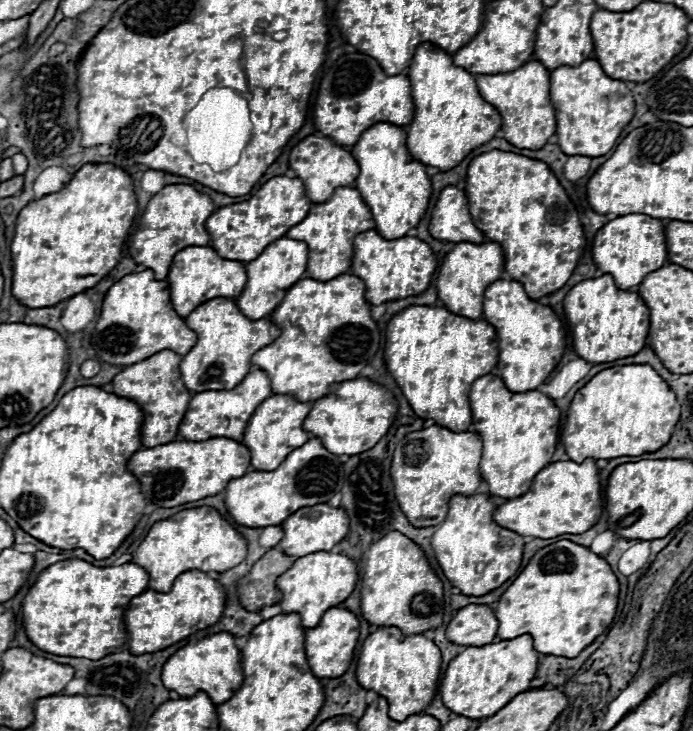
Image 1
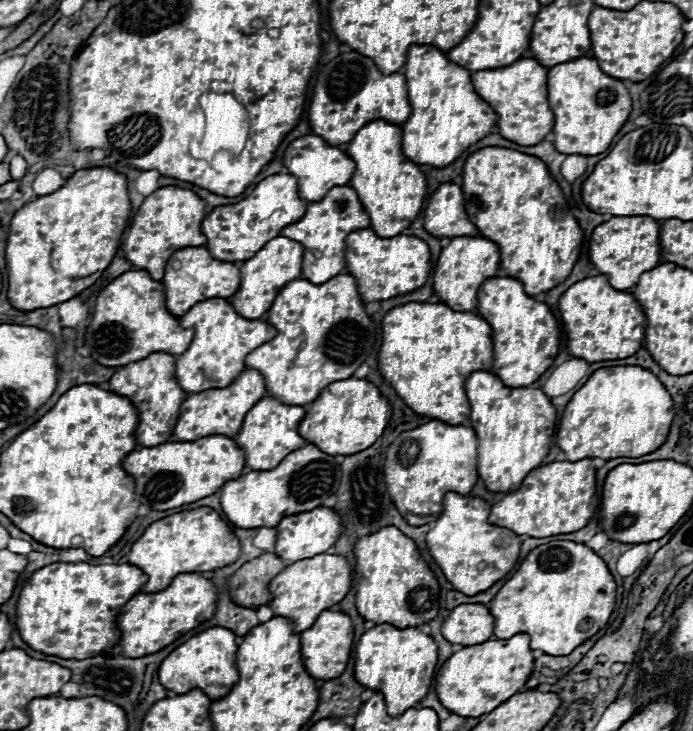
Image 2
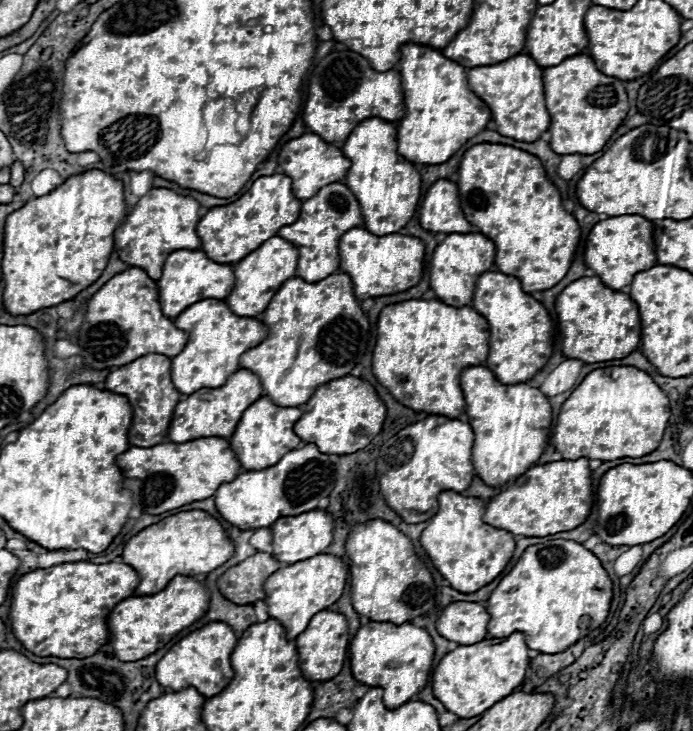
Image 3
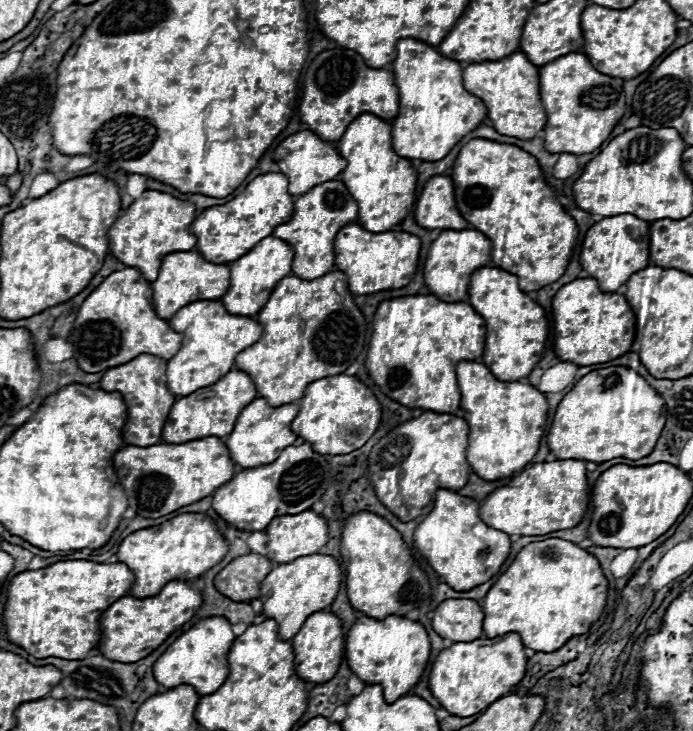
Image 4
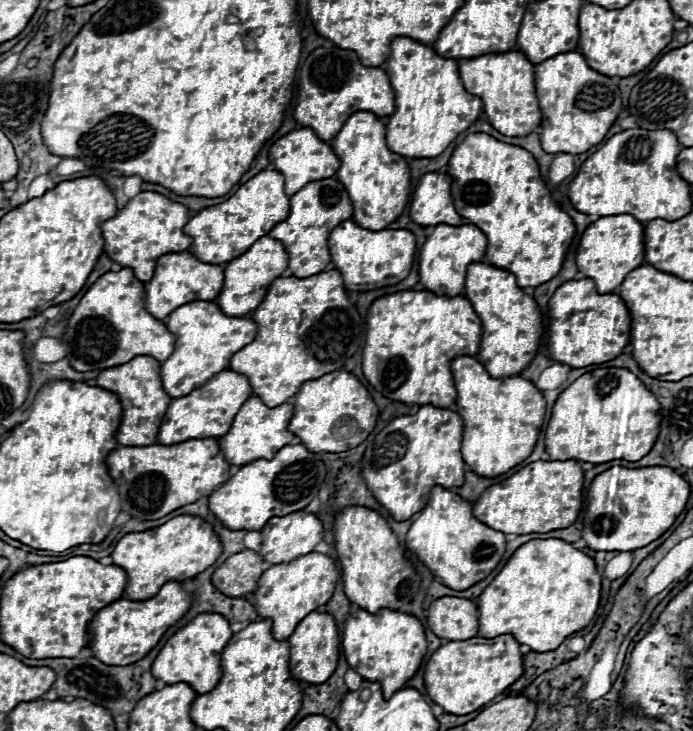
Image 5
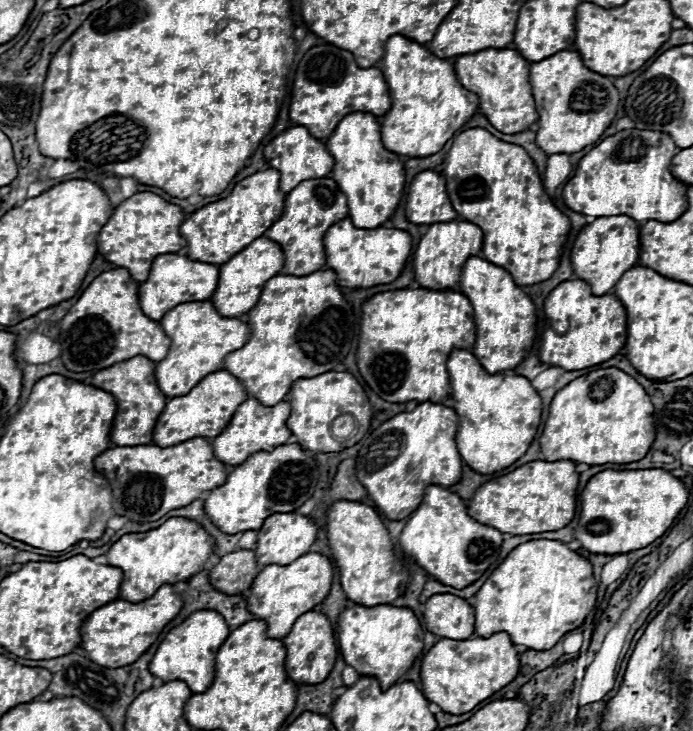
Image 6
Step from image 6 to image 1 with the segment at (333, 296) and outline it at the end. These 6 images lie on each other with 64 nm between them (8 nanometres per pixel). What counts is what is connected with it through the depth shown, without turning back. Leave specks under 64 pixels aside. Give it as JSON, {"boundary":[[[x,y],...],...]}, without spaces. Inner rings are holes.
{"boundary":[[[342,274],[326,282],[304,278],[294,286],[290,286],[282,304],[270,314],[270,320],[282,328],[280,338],[276,338],[272,346],[266,346],[264,350],[258,350],[252,356],[252,364],[264,370],[272,378],[274,394],[290,394],[300,402],[310,402],[310,400],[328,396],[332,384],[358,378],[362,368],[370,364],[370,360],[380,348],[380,330],[372,320],[372,314],[370,314],[372,304],[366,300],[364,294],[366,294],[364,282],[352,274]]]}

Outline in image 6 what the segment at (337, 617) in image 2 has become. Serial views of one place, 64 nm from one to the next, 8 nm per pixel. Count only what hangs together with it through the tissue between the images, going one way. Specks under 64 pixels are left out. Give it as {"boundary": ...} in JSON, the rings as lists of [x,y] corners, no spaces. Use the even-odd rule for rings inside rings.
{"boundary":[[[308,612],[302,614],[296,624],[292,626],[290,634],[286,638],[282,638],[288,658],[286,658],[286,670],[290,680],[294,680],[296,684],[320,684],[328,678],[328,674],[334,668],[336,656],[338,656],[338,648],[336,648],[336,638],[334,638],[334,630],[332,630],[332,622],[320,614],[320,612]]]}

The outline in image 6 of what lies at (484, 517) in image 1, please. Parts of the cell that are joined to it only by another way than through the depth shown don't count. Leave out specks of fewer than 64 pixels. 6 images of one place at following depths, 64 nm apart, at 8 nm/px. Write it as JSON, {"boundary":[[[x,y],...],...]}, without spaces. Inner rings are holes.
{"boundary":[[[428,486],[424,502],[408,518],[400,536],[402,552],[414,558],[430,576],[452,588],[466,588],[476,582],[494,562],[494,552],[502,544],[502,532],[484,526],[468,516],[466,502],[446,488]]]}

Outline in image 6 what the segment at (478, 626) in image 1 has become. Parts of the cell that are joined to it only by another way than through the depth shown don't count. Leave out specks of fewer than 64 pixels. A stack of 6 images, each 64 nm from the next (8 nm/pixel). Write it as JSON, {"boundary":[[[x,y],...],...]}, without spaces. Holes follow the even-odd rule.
{"boundary":[[[434,594],[424,610],[426,628],[450,640],[466,640],[474,634],[474,608],[458,596]]]}

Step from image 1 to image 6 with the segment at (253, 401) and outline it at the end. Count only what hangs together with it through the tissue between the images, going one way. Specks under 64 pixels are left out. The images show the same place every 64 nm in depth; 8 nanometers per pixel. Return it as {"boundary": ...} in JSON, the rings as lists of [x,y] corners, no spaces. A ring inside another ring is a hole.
{"boundary":[[[220,370],[216,374],[208,374],[200,384],[196,384],[186,396],[172,398],[164,412],[160,414],[156,428],[154,428],[154,444],[156,446],[174,446],[190,438],[214,438],[222,434],[222,430],[228,426],[230,418],[234,416],[236,408],[246,400],[244,384],[238,378],[232,378],[226,370]]]}

